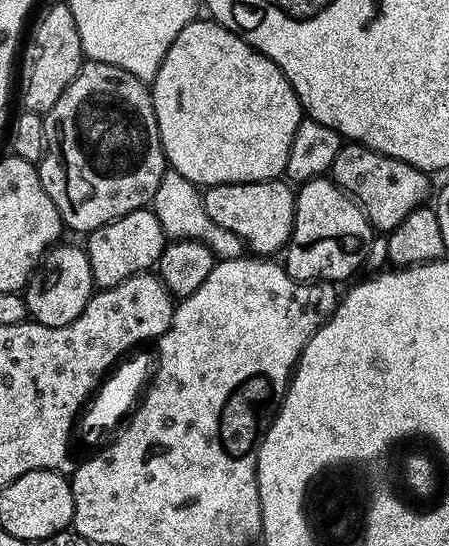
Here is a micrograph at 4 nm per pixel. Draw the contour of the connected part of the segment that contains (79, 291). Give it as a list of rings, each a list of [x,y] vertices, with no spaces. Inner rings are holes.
[[[57,244],[41,260],[38,268],[28,278],[28,284],[23,290],[24,301],[28,304],[31,320],[46,327],[62,327],[78,319],[78,315],[82,315],[86,307],[90,290],[93,288],[87,252],[81,246],[79,249],[76,245],[64,244]]]

